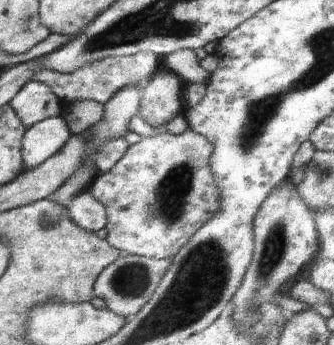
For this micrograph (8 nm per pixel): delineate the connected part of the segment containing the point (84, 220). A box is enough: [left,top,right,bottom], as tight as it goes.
[67,191,108,232]

